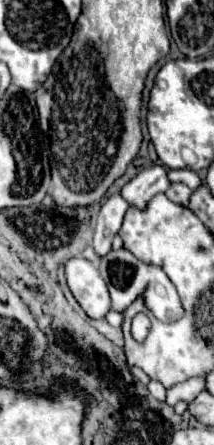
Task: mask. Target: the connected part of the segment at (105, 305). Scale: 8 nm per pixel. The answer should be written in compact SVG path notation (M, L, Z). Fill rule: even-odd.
M86 258L66 262L66 280L72 296L90 318L104 318L110 310L110 294L98 268Z

